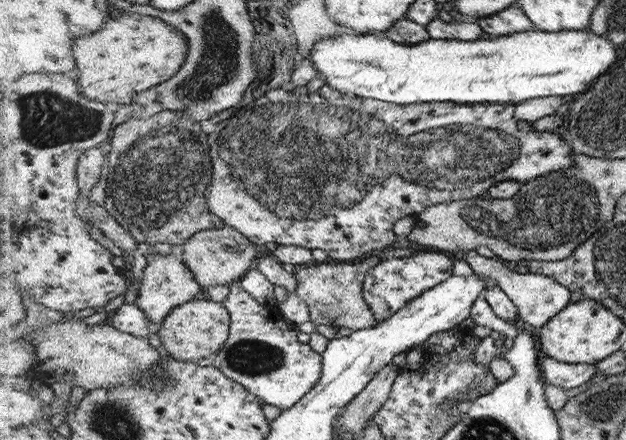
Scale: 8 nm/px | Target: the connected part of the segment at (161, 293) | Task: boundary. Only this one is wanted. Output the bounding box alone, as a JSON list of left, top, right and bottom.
[136,252,206,325]

